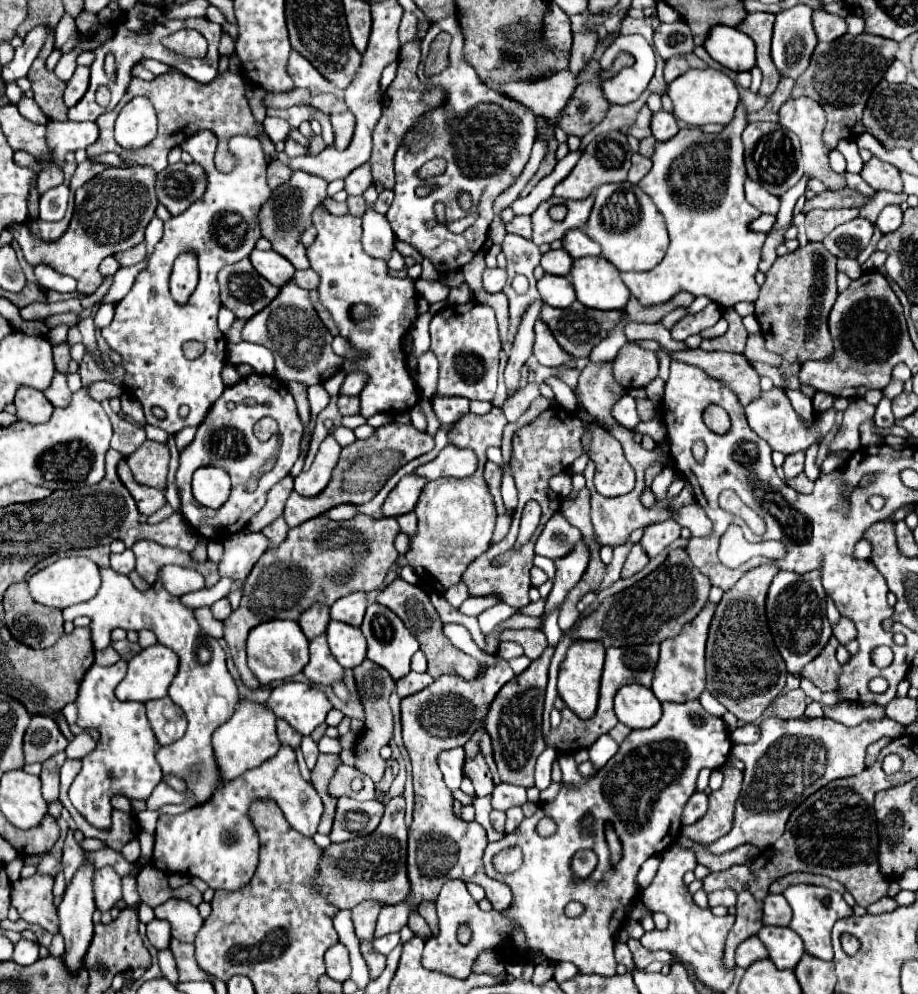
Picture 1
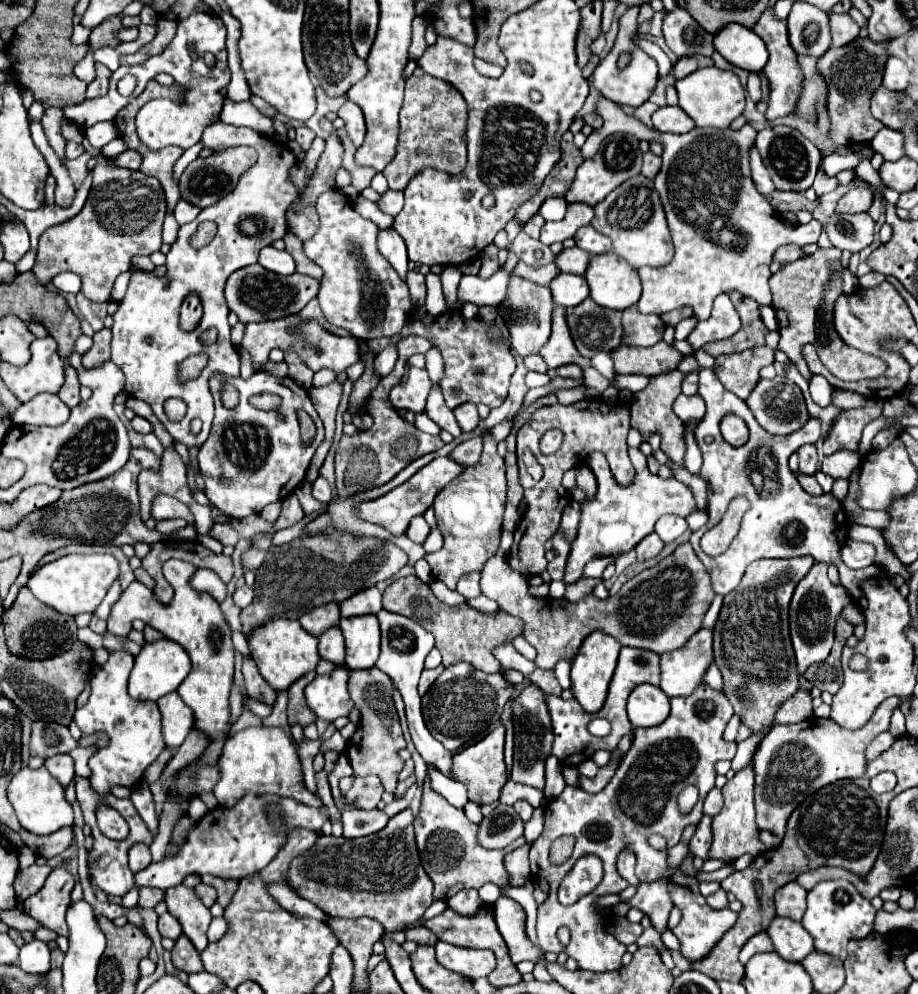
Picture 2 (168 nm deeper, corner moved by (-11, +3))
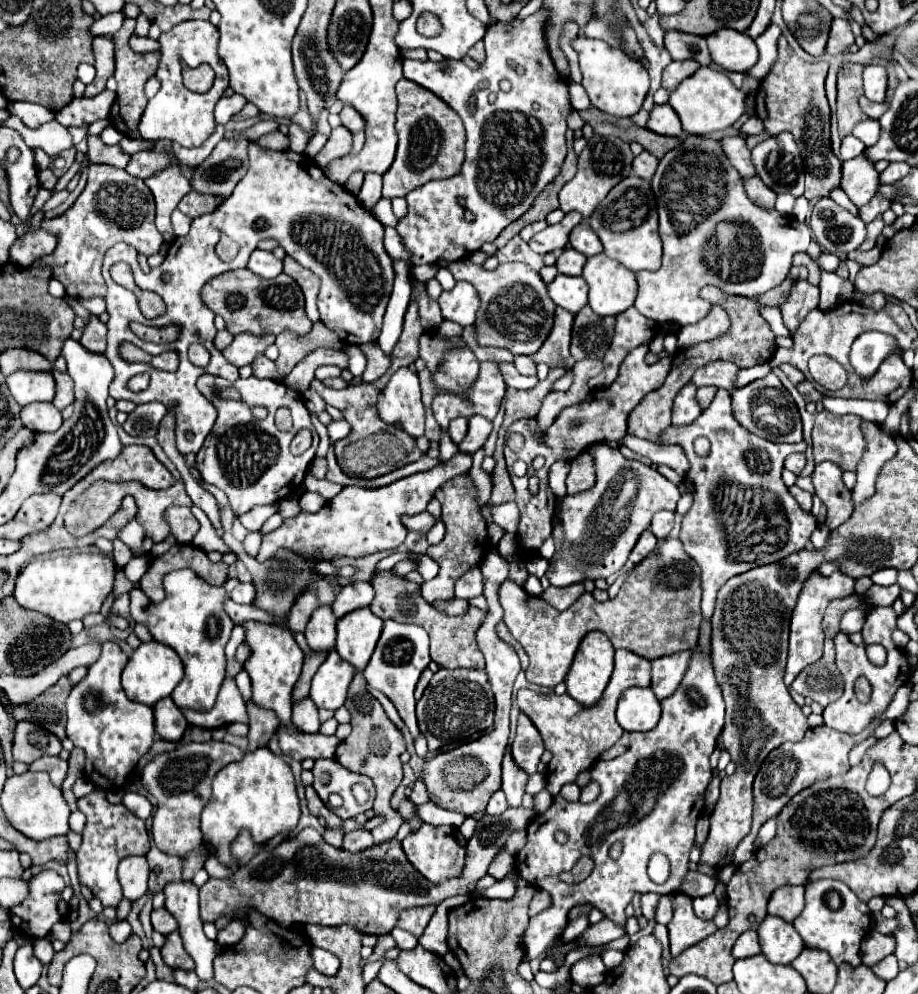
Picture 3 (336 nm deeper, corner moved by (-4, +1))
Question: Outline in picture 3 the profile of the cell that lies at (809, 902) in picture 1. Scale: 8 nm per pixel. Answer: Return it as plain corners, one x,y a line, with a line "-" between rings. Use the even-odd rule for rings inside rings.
820,879
806,885
806,907
804,911
794,919
794,927
804,939
806,947
822,949
830,953
832,961
836,965
848,963
852,967
858,967
860,961
860,943
866,937
870,929
872,913
866,903
862,903
852,889
846,887
846,883
836,879

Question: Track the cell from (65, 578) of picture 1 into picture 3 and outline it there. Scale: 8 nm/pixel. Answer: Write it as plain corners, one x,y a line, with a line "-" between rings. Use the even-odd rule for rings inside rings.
76,553
76,555
46,559
46,561
36,559
22,567
16,579
14,599
24,609
38,611
60,623
70,623
72,619
82,619
88,613
100,611
104,599
112,591
114,573
116,573
116,565
110,555

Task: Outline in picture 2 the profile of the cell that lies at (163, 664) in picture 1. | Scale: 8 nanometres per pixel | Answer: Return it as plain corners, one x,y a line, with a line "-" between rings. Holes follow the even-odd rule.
165,637
155,643
145,643
141,653
135,657
135,667
129,677
129,695
133,699
157,701
159,697
175,691
181,685
181,681
189,675
189,671
191,671
189,655
179,643

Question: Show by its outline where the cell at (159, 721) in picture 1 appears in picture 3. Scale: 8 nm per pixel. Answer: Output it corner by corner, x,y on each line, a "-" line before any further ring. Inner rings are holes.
170,697
160,699
154,705
154,725
156,733
166,741
180,741
188,727
182,711
172,703

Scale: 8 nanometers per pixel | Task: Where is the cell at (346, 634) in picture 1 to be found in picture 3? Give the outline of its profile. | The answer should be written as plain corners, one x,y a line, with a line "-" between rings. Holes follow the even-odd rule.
370,607
352,611
350,615
338,619
338,637
334,649
344,661
362,671
370,661
376,641
380,639
382,625
384,621
376,617

